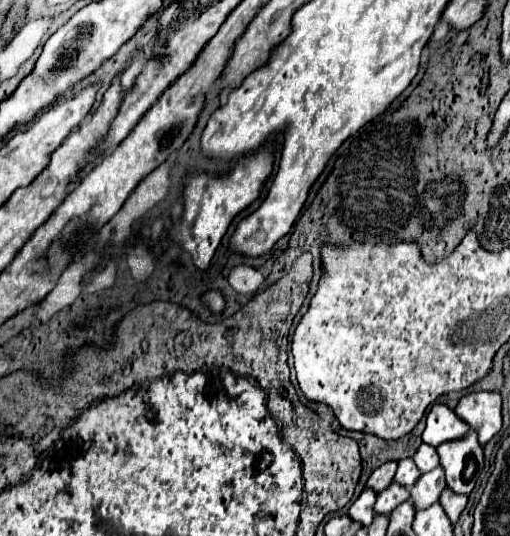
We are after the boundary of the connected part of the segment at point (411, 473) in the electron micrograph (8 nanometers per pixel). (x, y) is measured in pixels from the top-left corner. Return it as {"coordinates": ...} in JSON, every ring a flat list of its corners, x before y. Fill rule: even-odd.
{"coordinates":[[406,457,406,459,398,461,398,471,394,475,396,483,402,483,404,487,412,487,418,477,420,477,420,473,418,473,418,467,416,467,412,457]]}

